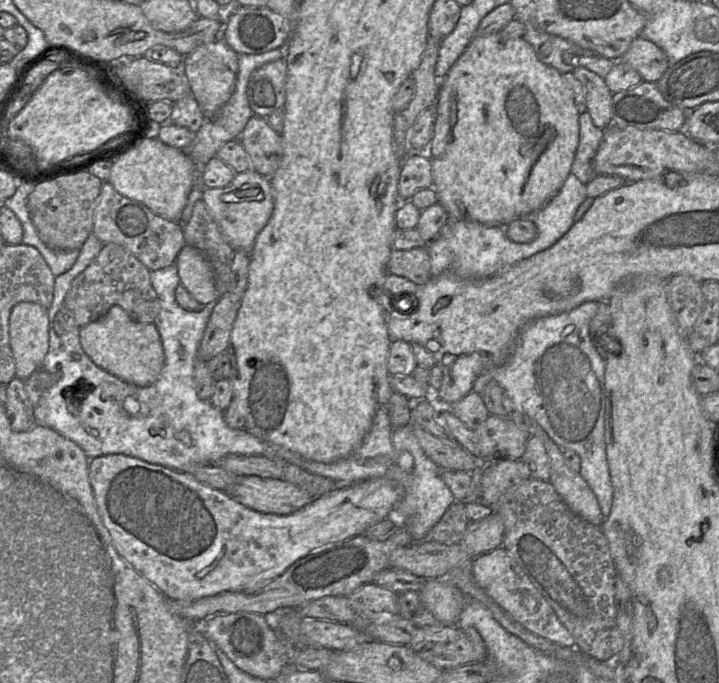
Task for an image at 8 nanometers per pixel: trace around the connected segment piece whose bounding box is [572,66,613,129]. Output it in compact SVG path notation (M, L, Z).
M577 66L572 71L583 87L586 97L587 111L593 124L600 129L612 125L612 95L605 80L596 73Z

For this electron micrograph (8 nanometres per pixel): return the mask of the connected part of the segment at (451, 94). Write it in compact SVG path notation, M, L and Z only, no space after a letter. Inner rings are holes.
M498 33L489 36L476 35L443 79L440 79L437 100L433 106L435 123L433 137L427 149L431 161L433 188L438 202L448 213L448 220L469 220L487 225L505 226L508 223L530 217L542 209L562 188L571 173L571 167L579 144L579 113L574 94L563 75L541 62L533 47L520 38L508 38Z

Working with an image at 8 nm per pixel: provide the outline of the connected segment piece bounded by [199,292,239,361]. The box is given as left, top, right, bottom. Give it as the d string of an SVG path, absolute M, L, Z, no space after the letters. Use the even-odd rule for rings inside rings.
M227 292L219 296L213 305L212 314L199 347L199 358L208 361L226 352L238 309L236 295Z

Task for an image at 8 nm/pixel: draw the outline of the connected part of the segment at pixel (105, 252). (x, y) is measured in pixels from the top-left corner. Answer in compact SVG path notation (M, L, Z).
M103 244L97 257L73 280L60 310L54 318L54 329L63 335L82 328L102 317L111 307L119 306L140 323L154 323L160 302L150 281L150 270L127 248Z

